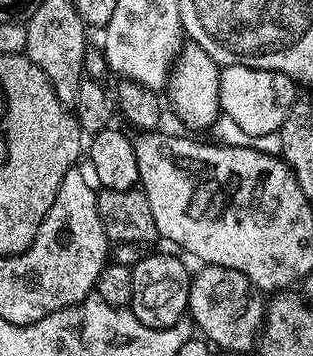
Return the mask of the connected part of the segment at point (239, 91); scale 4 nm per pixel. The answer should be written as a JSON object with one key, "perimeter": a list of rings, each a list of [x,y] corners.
{"perimeter":[[[243,65],[225,66],[219,72],[218,78],[220,79],[221,112],[225,116],[231,117],[236,124],[244,127],[244,131],[248,131],[251,137],[277,133],[281,130],[290,110],[291,100],[295,96],[296,83],[292,78],[271,69],[257,69]]]}

